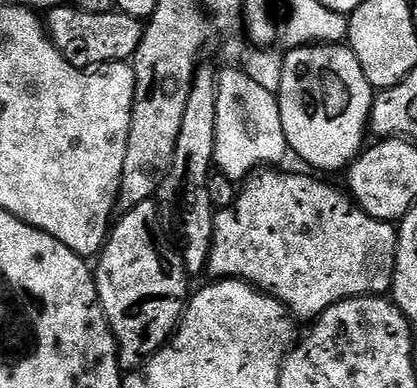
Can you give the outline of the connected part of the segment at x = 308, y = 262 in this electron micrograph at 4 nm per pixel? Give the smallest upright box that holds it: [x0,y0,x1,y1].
[207,168,399,320]

